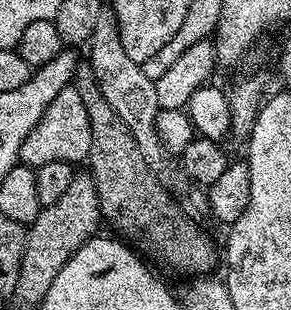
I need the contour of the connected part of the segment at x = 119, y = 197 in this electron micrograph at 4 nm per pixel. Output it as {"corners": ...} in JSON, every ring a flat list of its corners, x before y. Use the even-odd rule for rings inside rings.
{"corners":[[88,63,78,64,72,88,77,89,79,96,83,98,83,107,87,111,88,121,91,122,91,151,87,158,87,169,97,188,102,218,106,222,110,221,119,232,126,233,121,235,128,238,134,246,142,245,143,248,150,249,163,264,169,265,172,261,177,261,178,267,186,269,190,275,212,274,212,269,219,265,218,246,217,249,213,246,212,239,181,210,180,203,157,182,156,175,149,170,152,169,150,162,146,161,145,156,139,151,127,123,123,123,123,119,115,115,115,107,107,103,107,95,103,95,95,79,95,71]]}

